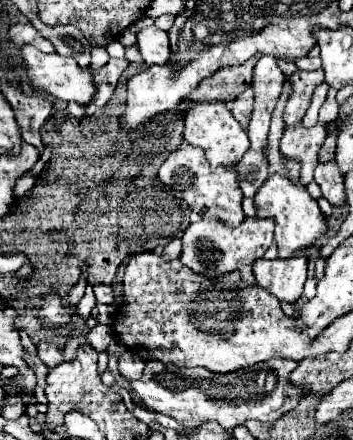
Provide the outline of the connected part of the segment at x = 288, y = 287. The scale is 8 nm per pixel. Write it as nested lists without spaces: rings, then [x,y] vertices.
[[[301,249],[289,259],[257,259],[253,263],[253,275],[259,287],[267,289],[279,301],[297,303],[303,295],[303,285],[307,279],[307,251]]]

